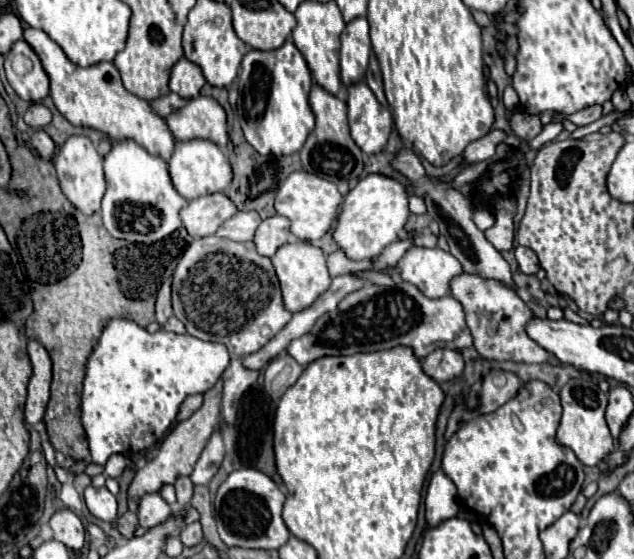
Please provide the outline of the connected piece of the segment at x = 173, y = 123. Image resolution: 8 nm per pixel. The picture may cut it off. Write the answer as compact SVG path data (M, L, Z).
M207 96L191 98L183 108L165 118L175 140L211 140L219 146L227 144L227 116L225 110Z

